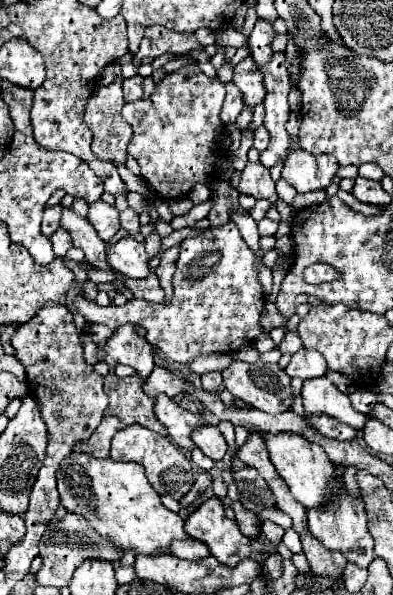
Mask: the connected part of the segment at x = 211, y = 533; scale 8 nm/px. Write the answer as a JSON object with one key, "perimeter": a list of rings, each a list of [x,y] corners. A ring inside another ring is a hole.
{"perimeter":[[[209,498],[207,502],[203,502],[187,520],[185,520],[185,532],[189,534],[189,538],[195,538],[203,544],[207,544],[209,548],[209,554],[215,556],[223,566],[229,566],[229,568],[235,568],[243,558],[255,558],[259,564],[263,564],[267,558],[263,552],[255,552],[251,548],[251,538],[243,536],[241,530],[237,528],[237,522],[235,520],[229,520],[225,514],[223,514],[223,506],[221,506],[221,500],[219,498]]]}

